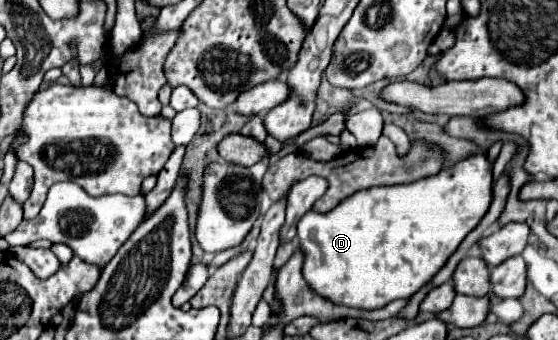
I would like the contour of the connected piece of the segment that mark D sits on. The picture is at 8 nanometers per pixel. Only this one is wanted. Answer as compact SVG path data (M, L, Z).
M473 155L455 167L443 169L435 177L419 179L407 185L369 187L367 191L349 195L329 213L309 211L297 223L299 249L305 257L303 277L307 285L323 299L355 309L381 309L395 299L415 295L435 277L473 227L479 225L491 205L491 187L493 175L487 157Z

